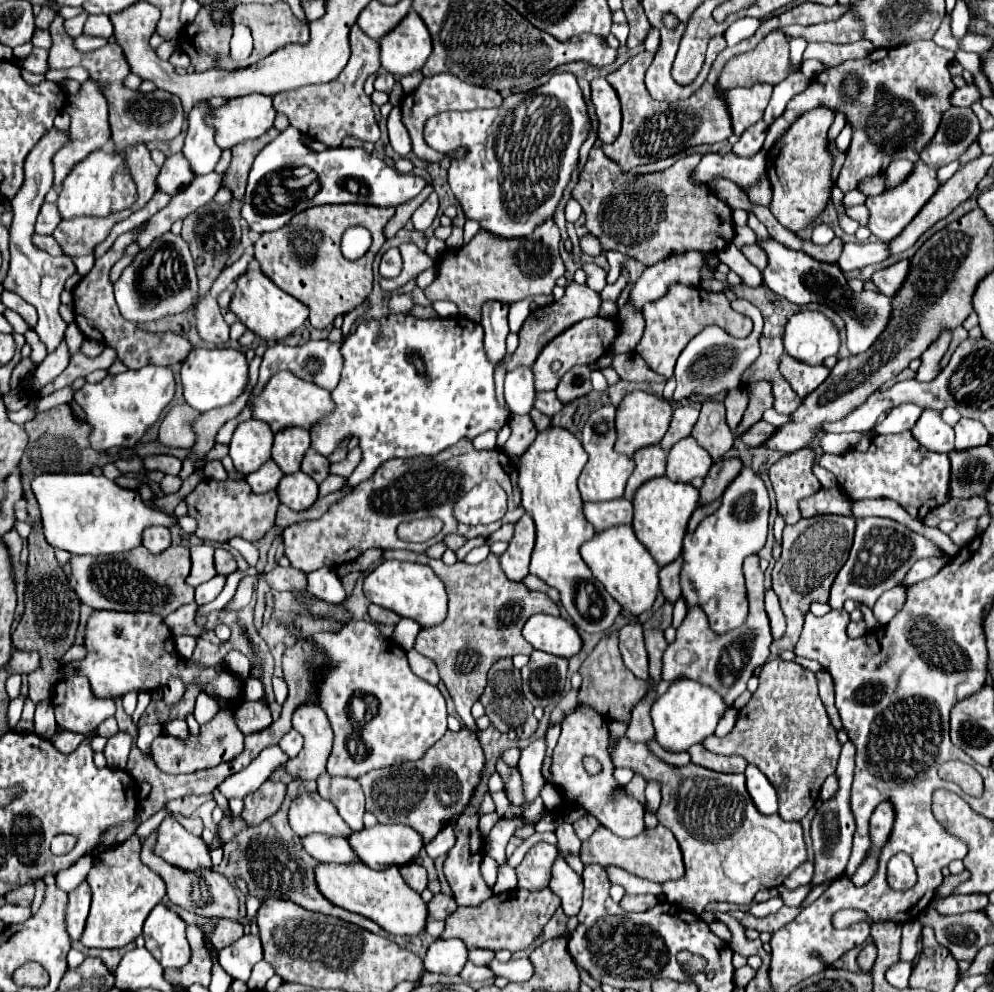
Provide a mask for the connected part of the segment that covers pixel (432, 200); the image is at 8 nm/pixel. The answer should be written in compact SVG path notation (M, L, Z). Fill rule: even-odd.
M433 192L426 200L413 212L413 216L411 216L411 222L413 222L413 226L415 226L415 230L419 230L419 232L425 232L431 224L433 224L433 220L435 220L435 216L437 216L439 210L439 197Z

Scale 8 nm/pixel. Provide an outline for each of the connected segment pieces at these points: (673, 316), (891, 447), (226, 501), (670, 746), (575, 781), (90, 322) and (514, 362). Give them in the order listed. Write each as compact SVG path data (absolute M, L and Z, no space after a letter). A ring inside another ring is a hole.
M671 286L671 290L663 298L645 304L643 318L645 318L645 332L635 350L645 358L647 366L653 372L665 376L667 380L673 376L673 368L675 368L675 362L677 362L681 350L705 326L717 324L717 326L725 328L729 334L739 336L739 338L747 336L753 326L747 316L737 314L731 308L731 304L723 292L713 294L713 292L705 292L703 288L687 288L687 286Z
M909 432L879 434L873 438L865 454L857 450L849 450L839 456L823 454L819 464L837 476L839 486L851 500L891 498L917 520L923 520L931 508L937 508L949 500L949 454L925 450Z
M201 480L197 488L185 498L189 506L189 514L197 520L197 536L201 540L215 540L215 542L229 542L235 536L241 536L249 542L261 540L273 526L275 526L275 512L279 506L277 492L255 494L245 480Z
M679 680L669 686L669 690L655 700L651 706L651 720L655 726L655 740L661 748L669 752L687 752L689 746L701 744L707 736L715 732L715 726L727 706L723 700L711 690L709 686L703 686L695 680Z
M579 708L571 712L563 722L561 722L561 736L559 742L553 750L553 784L563 792L563 808L575 806L577 802L589 810L603 826L607 826L613 834L621 838L633 838L645 830L645 808L639 800L633 796L617 796L613 800L613 790L615 790L615 780L613 780L613 762L609 760L607 752L607 722L593 714L589 708ZM583 756L595 756L601 762L601 772L595 776L589 776L581 764Z
M133 228L127 234L121 234L115 244L99 258L95 258L95 264L91 268L91 272L87 276L81 278L81 282L75 286L73 290L73 298L75 298L75 322L79 326L79 330L85 334L85 338L89 340L97 340L97 342L105 342L107 346L113 346L117 350L119 360L127 366L127 368L143 368L147 364L157 364L157 366L171 366L171 364L181 364L185 360L185 354L189 354L189 350L193 350L191 342L183 336L177 336L173 332L169 334L149 334L139 330L133 322L125 320L117 308L117 302L113 298L113 284L109 282L109 270L111 266L123 256L125 246L129 246L137 236L137 228Z
M569 282L567 290L565 290L565 296L561 300L557 300L557 302L553 302L549 306L537 308L537 310L533 310L529 314L529 318L525 320L525 324L519 330L519 346L513 352L513 356L507 360L507 370L515 370L517 366L531 368L535 364L537 356L541 354L545 344L549 344L553 338L557 338L563 330L567 330L569 326L577 324L579 320L597 316L599 308L601 308L601 294L599 292L589 290L589 286L581 286L577 282Z

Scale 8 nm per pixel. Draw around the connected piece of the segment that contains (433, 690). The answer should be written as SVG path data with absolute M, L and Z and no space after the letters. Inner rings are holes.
M349 622L341 632L319 632L313 634L313 640L323 648L323 652L331 660L331 670L319 684L319 706L325 710L333 732L335 744L327 762L327 772L331 776L349 776L359 778L375 768L385 768L393 764L401 764L407 760L419 760L447 730L447 710L445 698L441 696L437 686L427 684L417 678L409 664L405 650L395 642L383 640L377 626L371 622ZM361 698L367 706L363 720L355 720L351 712L351 700Z

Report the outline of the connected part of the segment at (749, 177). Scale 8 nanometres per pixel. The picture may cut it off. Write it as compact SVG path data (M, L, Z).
M759 150L755 156L737 156L735 152L727 152L723 156L719 154L703 154L693 178L697 182L709 184L709 180L717 176L725 176L733 180L743 190L749 190L751 186L759 184L759 180L765 176L765 150Z

